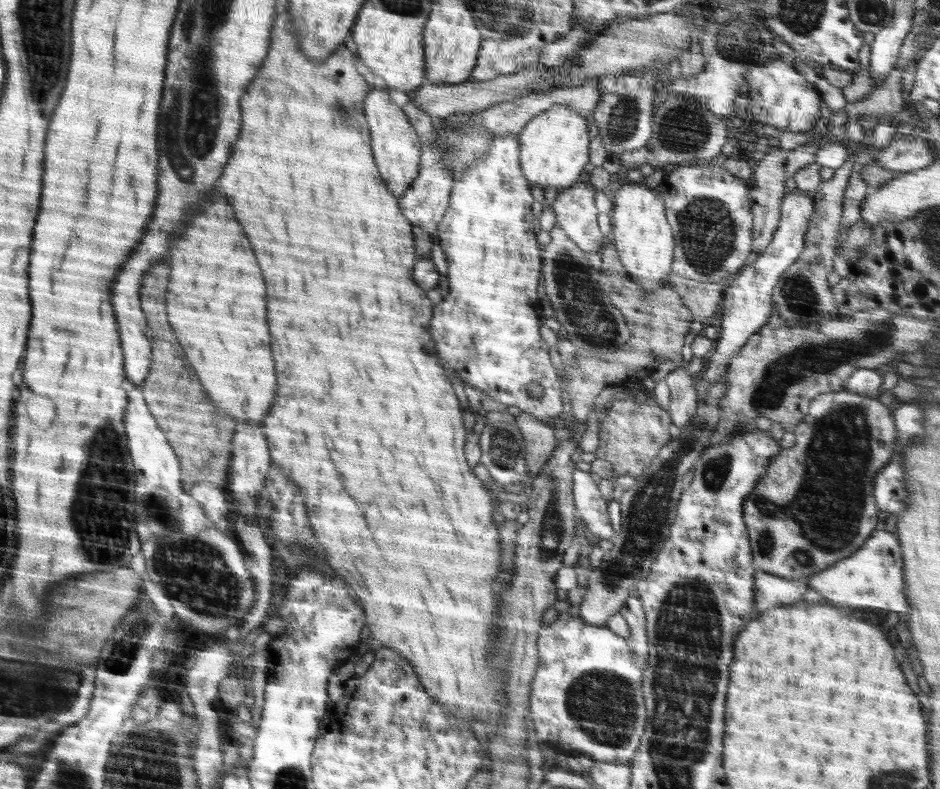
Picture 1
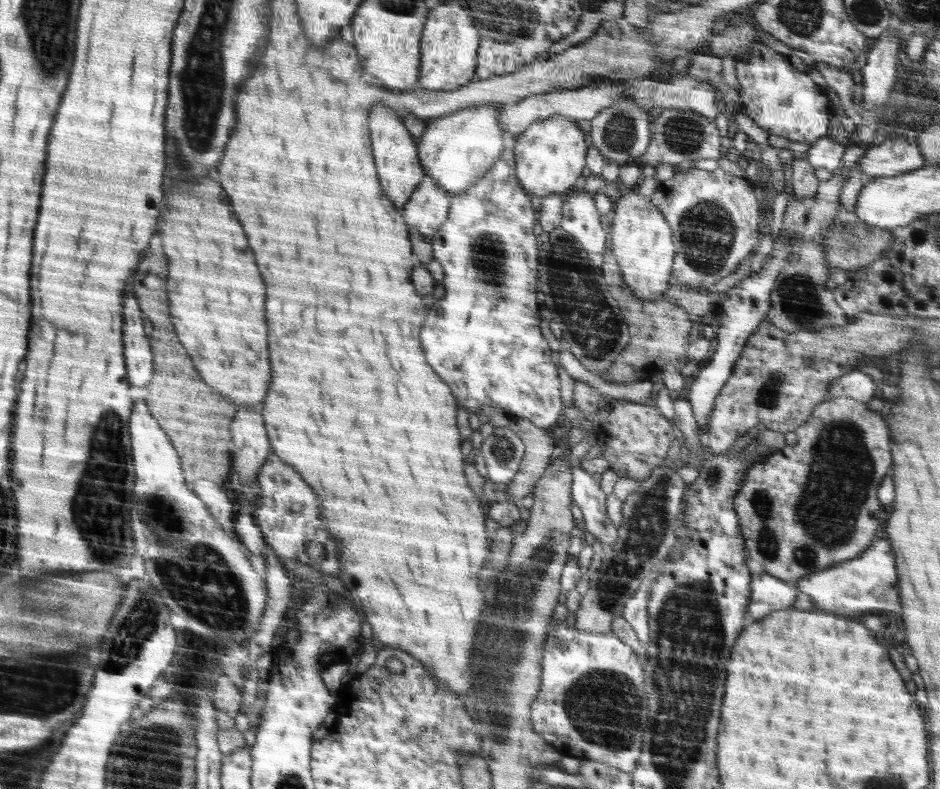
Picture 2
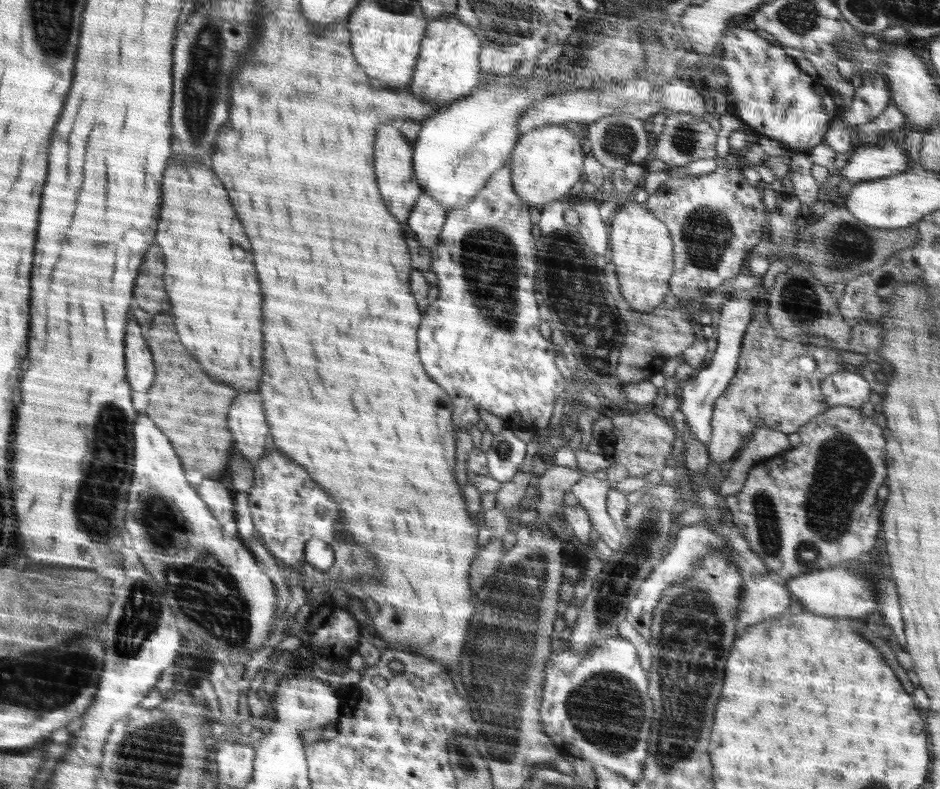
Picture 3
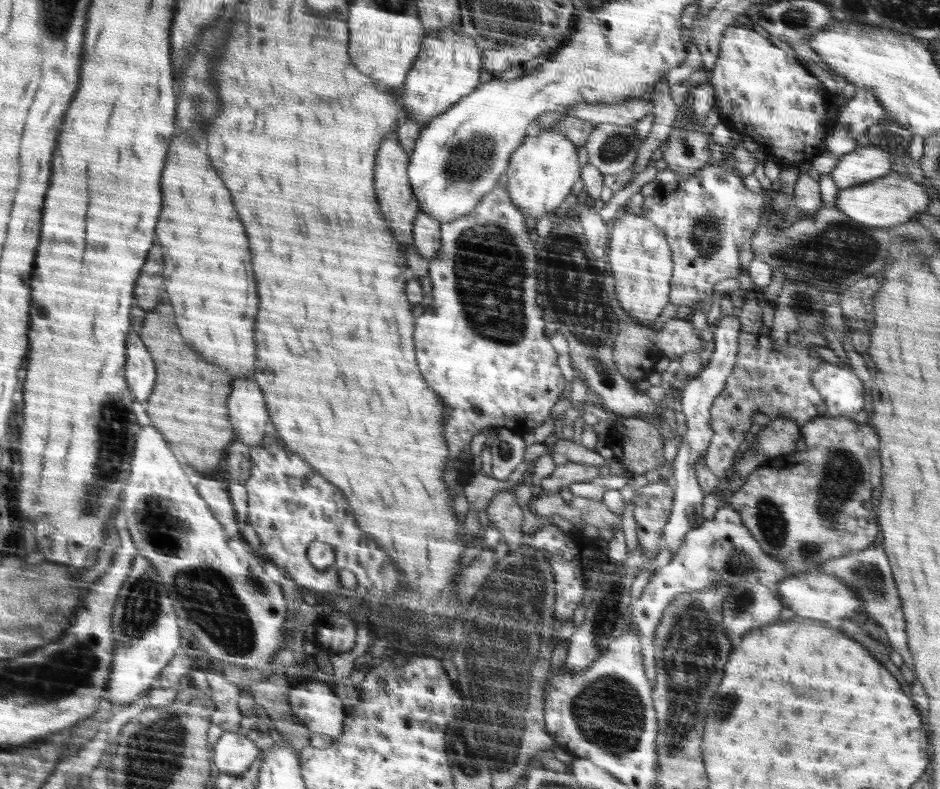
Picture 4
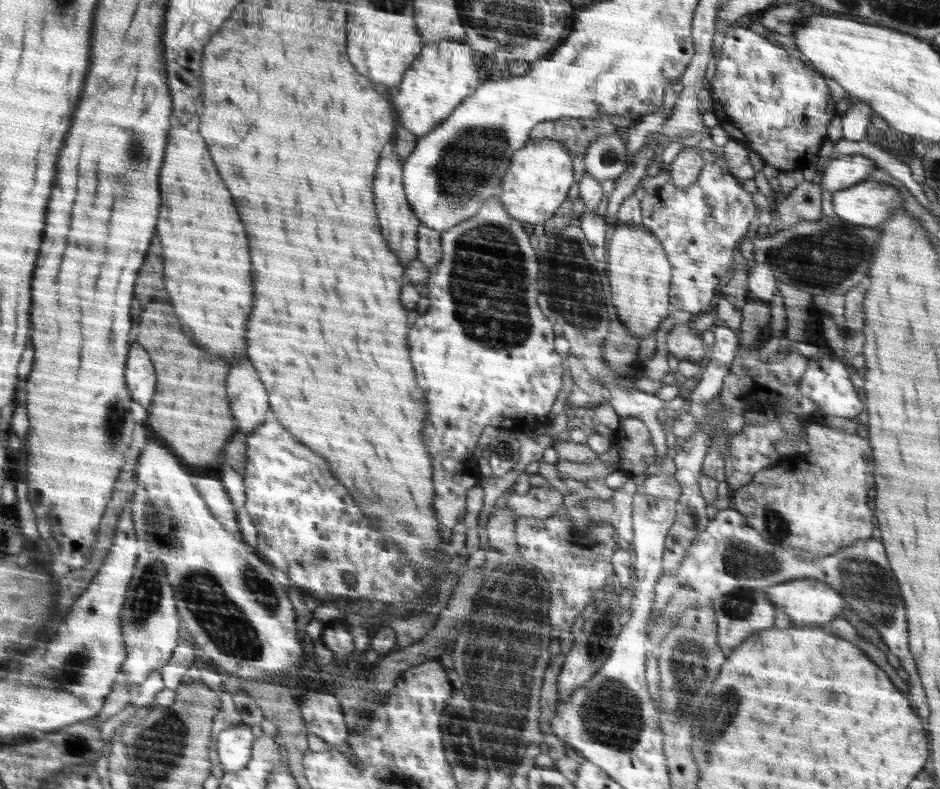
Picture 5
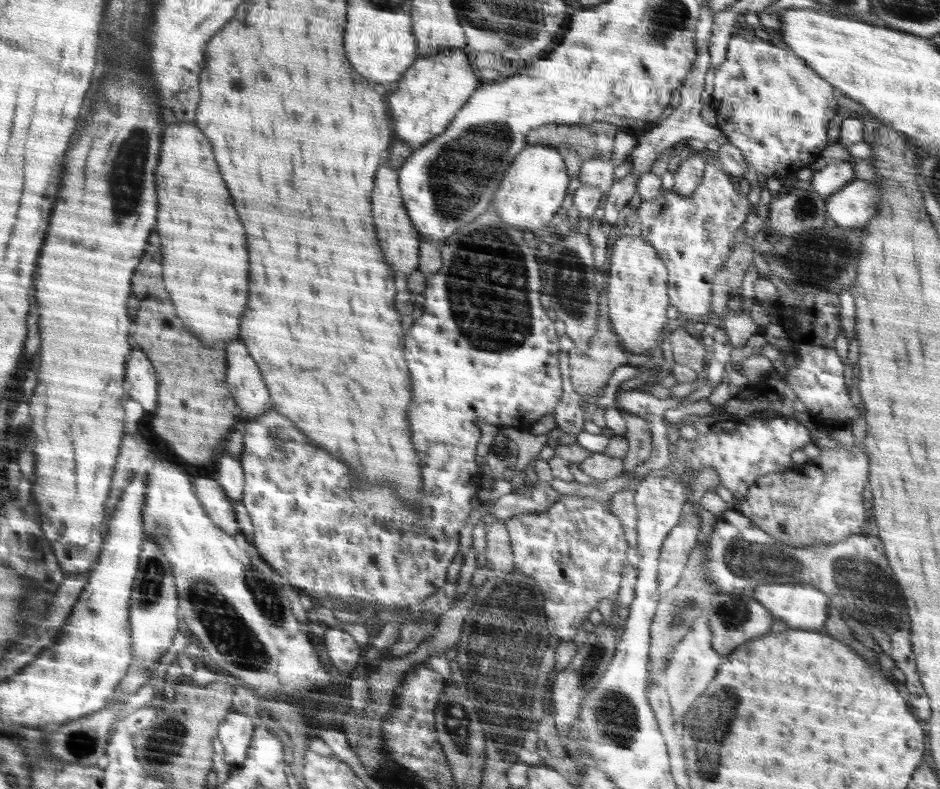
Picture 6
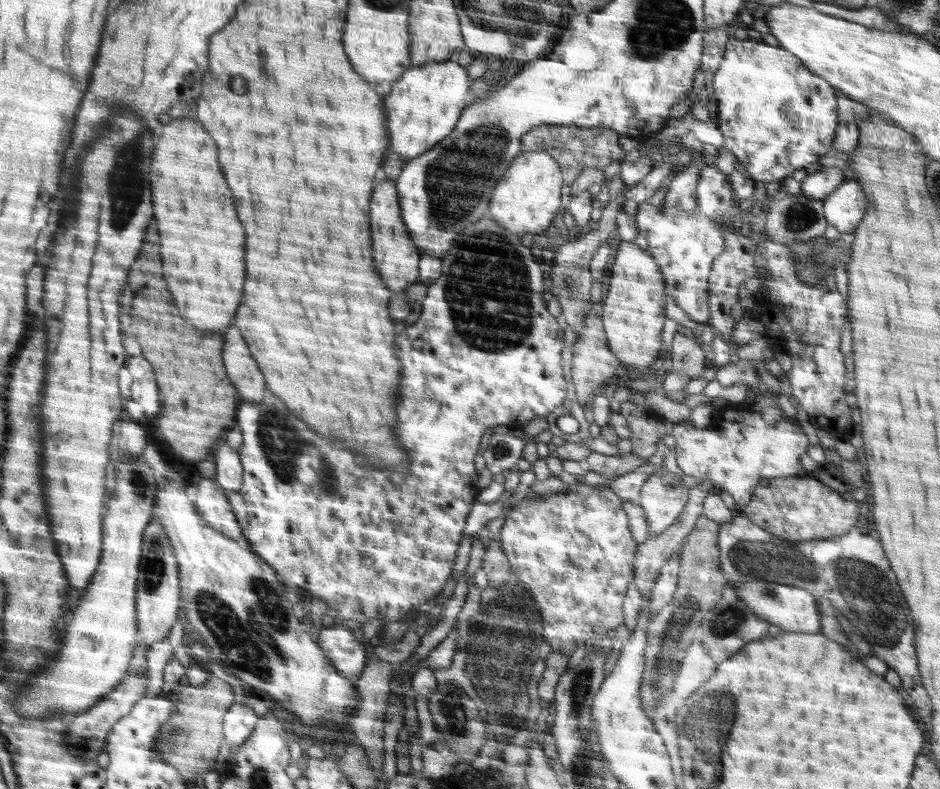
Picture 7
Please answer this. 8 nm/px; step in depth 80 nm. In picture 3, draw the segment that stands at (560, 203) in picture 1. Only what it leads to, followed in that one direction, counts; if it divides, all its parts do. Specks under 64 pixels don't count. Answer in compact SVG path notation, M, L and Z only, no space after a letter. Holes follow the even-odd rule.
M588 196L573 201L569 206L577 212L580 224L570 226L569 229L581 236L596 256L603 256L608 250L608 226L600 220L598 205L596 201L588 199Z

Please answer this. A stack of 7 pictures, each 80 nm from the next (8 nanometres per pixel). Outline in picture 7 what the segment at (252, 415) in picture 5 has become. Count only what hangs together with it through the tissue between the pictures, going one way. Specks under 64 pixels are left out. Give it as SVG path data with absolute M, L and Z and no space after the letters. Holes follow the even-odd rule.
M230 324L224 330L226 338L226 370L230 370L230 378L238 382L238 394L242 400L260 402L264 396L264 376L260 374L258 365L250 356L246 342L240 336L240 330Z

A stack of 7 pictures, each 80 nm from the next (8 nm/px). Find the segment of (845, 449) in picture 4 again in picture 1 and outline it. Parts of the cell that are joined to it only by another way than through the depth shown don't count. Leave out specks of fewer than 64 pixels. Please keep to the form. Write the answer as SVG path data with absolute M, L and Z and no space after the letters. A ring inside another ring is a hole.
M842 389L838 392L819 394L817 398L814 398L809 405L808 414L806 414L804 421L794 428L793 434L796 435L796 444L791 449L780 450L777 456L772 458L772 461L769 462L766 476L762 476L750 491L750 494L744 498L742 516L748 529L753 562L758 564L764 572L784 577L788 580L800 580L804 576L812 576L812 574L816 574L820 570L832 566L835 562L854 554L862 548L866 539L876 530L880 518L878 516L879 508L876 506L873 495L874 479L884 469L884 466L891 461L897 430L893 414L890 416L888 408L880 403L877 398L860 396L860 394L855 392L848 392Z

